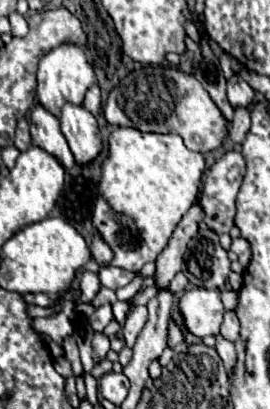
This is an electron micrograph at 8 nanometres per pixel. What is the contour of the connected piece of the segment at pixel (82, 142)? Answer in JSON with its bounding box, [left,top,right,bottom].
[60,102,102,166]

